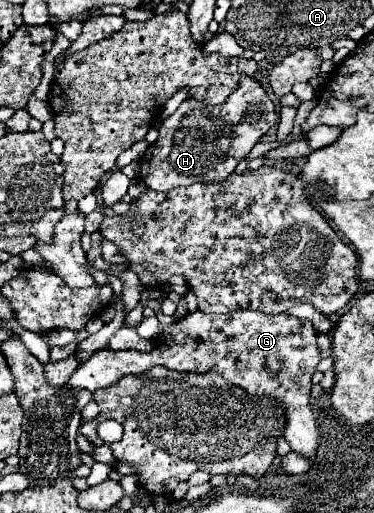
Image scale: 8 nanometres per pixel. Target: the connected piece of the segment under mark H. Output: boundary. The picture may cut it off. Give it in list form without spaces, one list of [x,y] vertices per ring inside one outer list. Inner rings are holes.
[[[241,75],[239,87],[221,105],[207,105],[189,97],[161,123],[159,139],[143,153],[139,161],[141,181],[153,191],[171,191],[191,183],[219,183],[235,171],[239,161],[275,123],[275,103],[261,83],[249,75]]]

